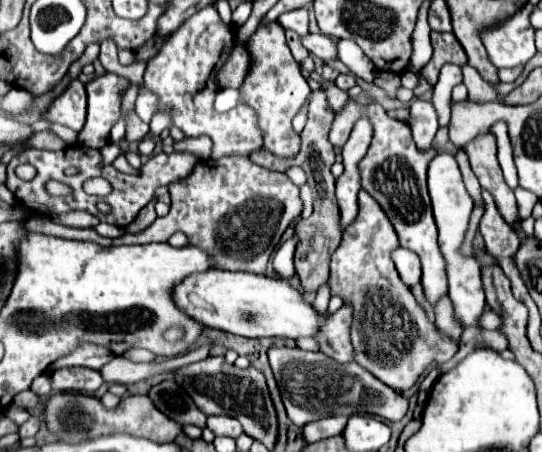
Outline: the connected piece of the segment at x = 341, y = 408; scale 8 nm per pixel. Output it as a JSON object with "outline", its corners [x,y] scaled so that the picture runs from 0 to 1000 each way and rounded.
{"outline":[[[498,768],[494,794],[517,856],[531,927],[550,945],[561,945],[565,936],[587,931],[594,923],[653,914],[738,931],[753,909],[753,883],[697,843],[672,812],[661,812],[653,799],[646,808],[627,808],[590,777],[557,777],[550,768]]]}

